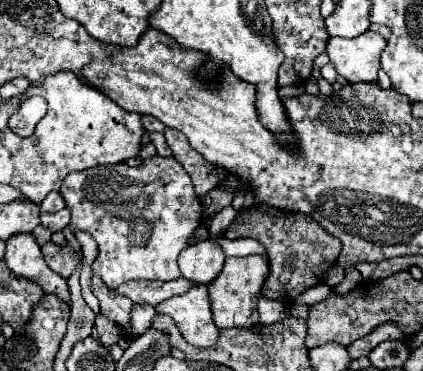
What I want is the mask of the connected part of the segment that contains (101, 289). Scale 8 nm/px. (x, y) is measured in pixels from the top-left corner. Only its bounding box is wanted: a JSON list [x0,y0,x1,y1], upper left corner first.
[91,275,133,329]

